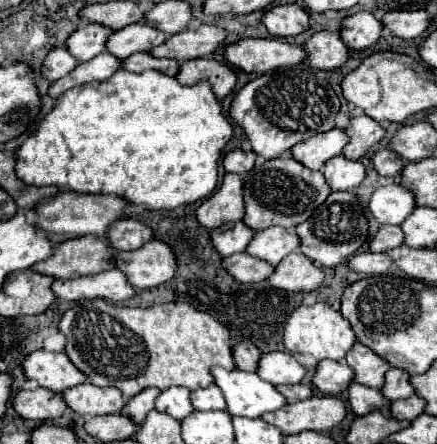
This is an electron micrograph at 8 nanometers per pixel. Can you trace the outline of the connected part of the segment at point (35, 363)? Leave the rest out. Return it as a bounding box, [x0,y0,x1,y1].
[22,350,88,392]

